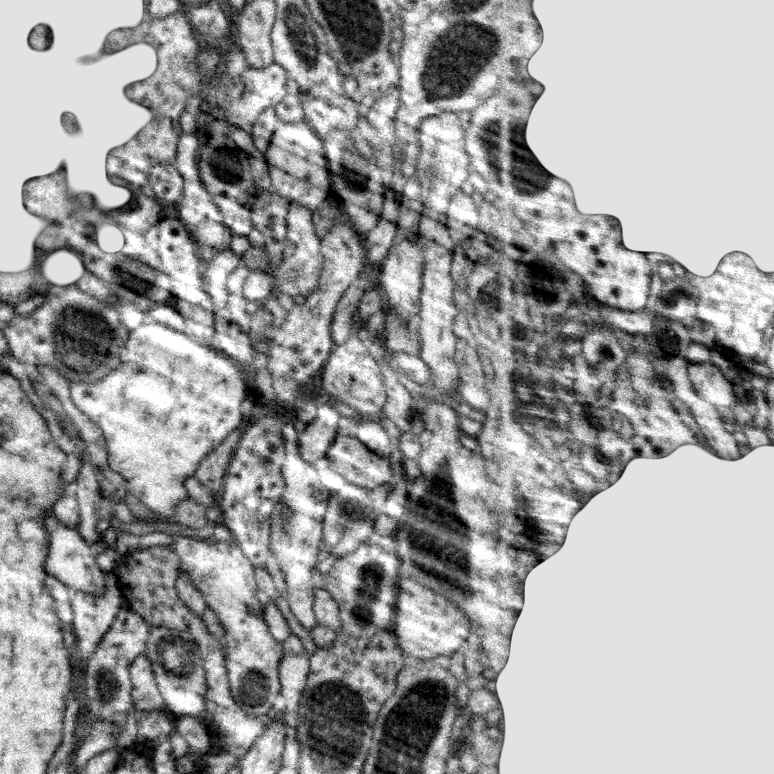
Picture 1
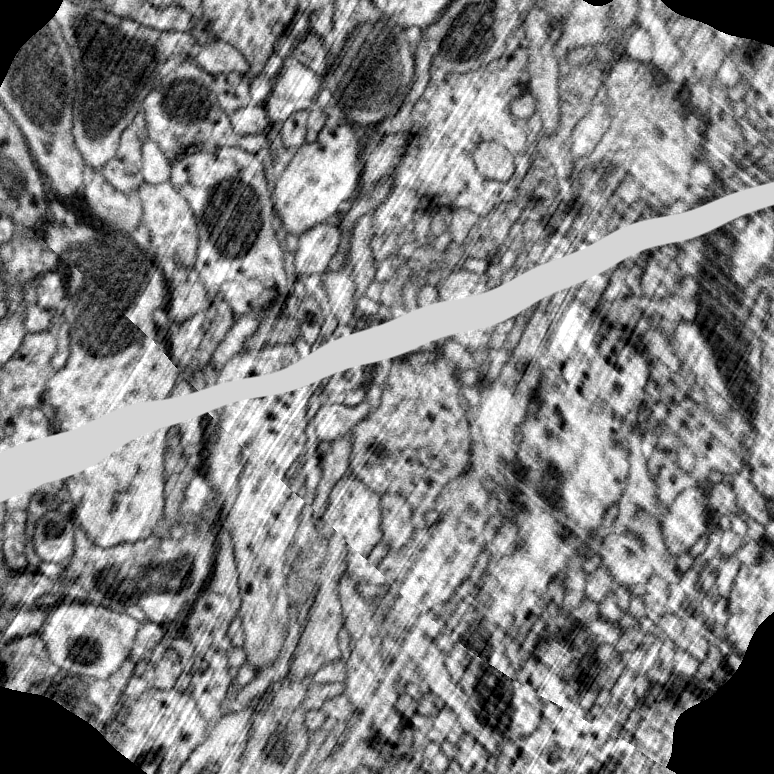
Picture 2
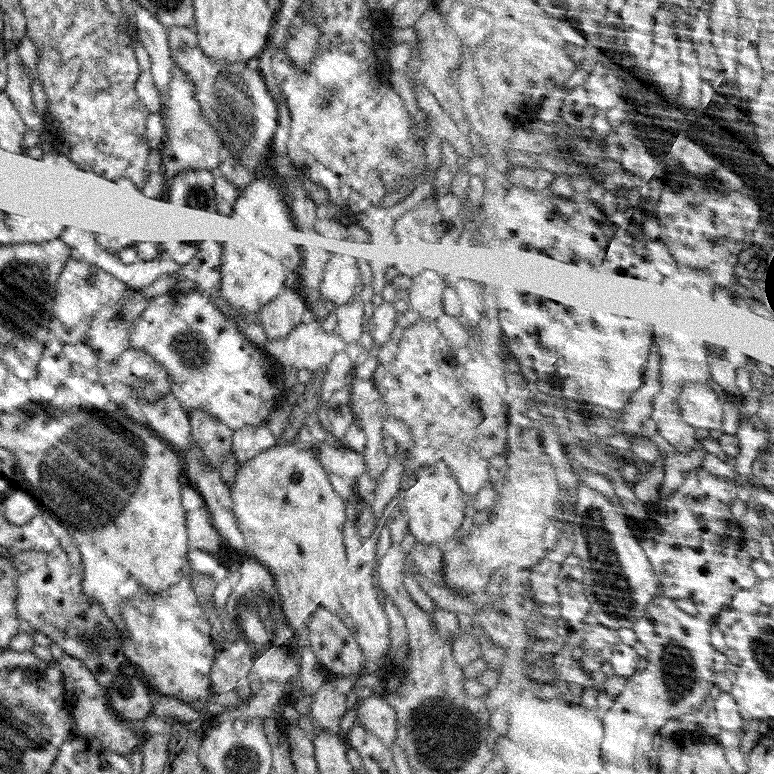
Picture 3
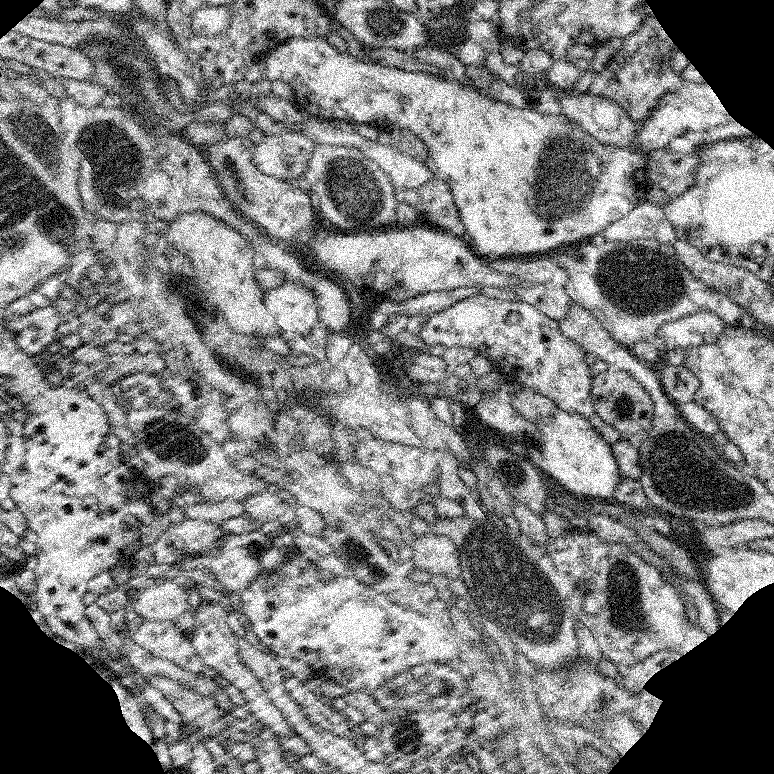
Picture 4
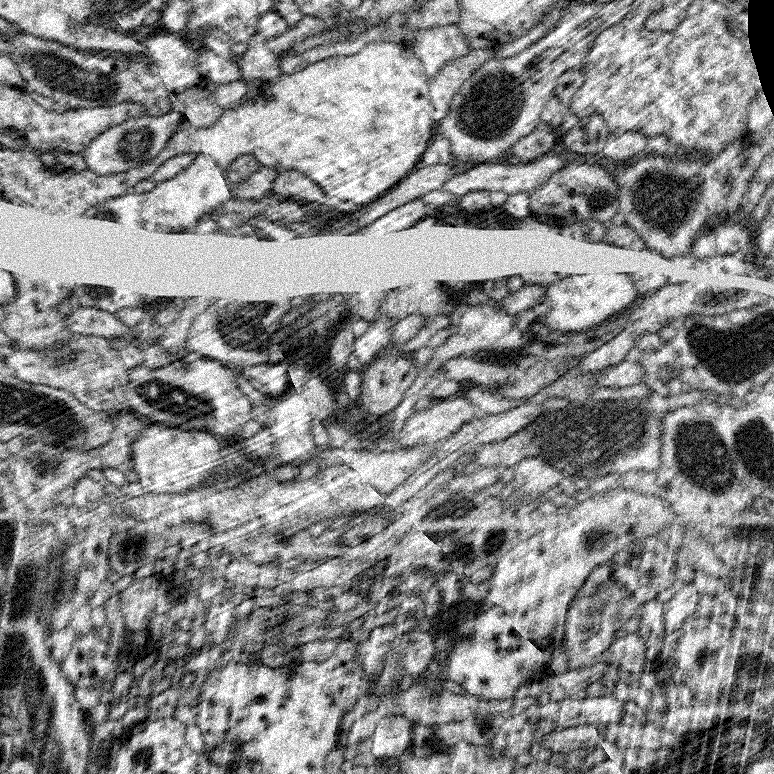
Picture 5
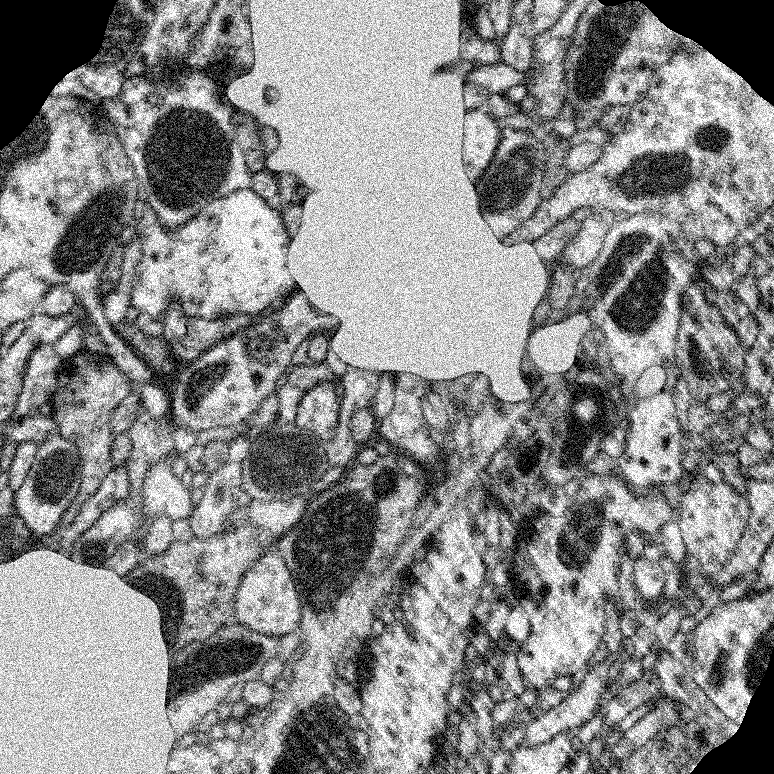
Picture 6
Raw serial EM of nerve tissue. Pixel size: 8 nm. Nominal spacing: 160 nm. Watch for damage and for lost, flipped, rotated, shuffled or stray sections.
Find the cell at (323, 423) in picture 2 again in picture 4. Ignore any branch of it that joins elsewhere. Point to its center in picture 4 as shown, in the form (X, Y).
(429, 303)

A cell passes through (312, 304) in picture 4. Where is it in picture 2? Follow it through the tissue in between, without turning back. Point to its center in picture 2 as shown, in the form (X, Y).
(351, 527)

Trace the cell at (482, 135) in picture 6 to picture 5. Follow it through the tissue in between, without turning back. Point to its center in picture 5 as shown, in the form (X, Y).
(578, 302)

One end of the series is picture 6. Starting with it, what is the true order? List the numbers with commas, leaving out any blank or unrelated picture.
6, 1, 5, 4, 3, 2

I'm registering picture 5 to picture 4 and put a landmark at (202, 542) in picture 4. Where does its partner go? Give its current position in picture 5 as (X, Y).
(370, 662)

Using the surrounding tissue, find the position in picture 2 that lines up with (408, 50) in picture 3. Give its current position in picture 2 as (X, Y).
(564, 90)

